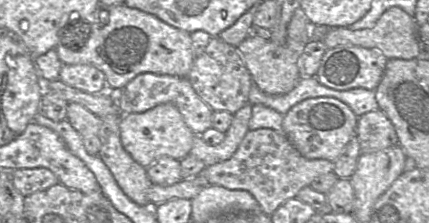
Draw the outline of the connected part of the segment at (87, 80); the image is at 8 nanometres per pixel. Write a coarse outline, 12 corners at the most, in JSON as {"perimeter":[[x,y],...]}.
{"perimeter":[[62,65],[59,80],[89,94],[108,91],[89,65]]}

